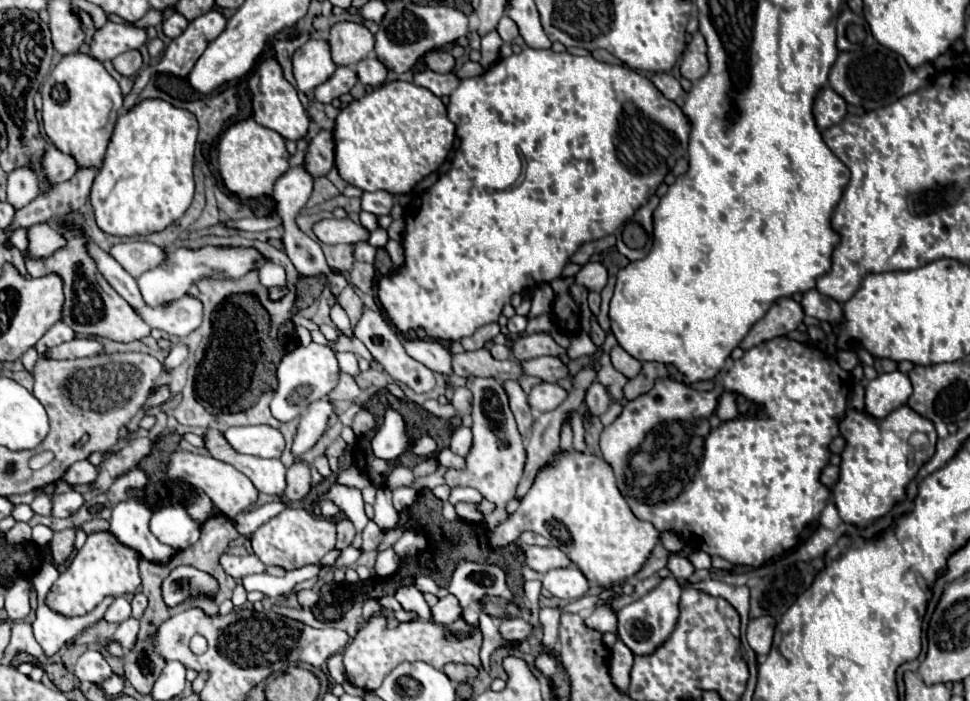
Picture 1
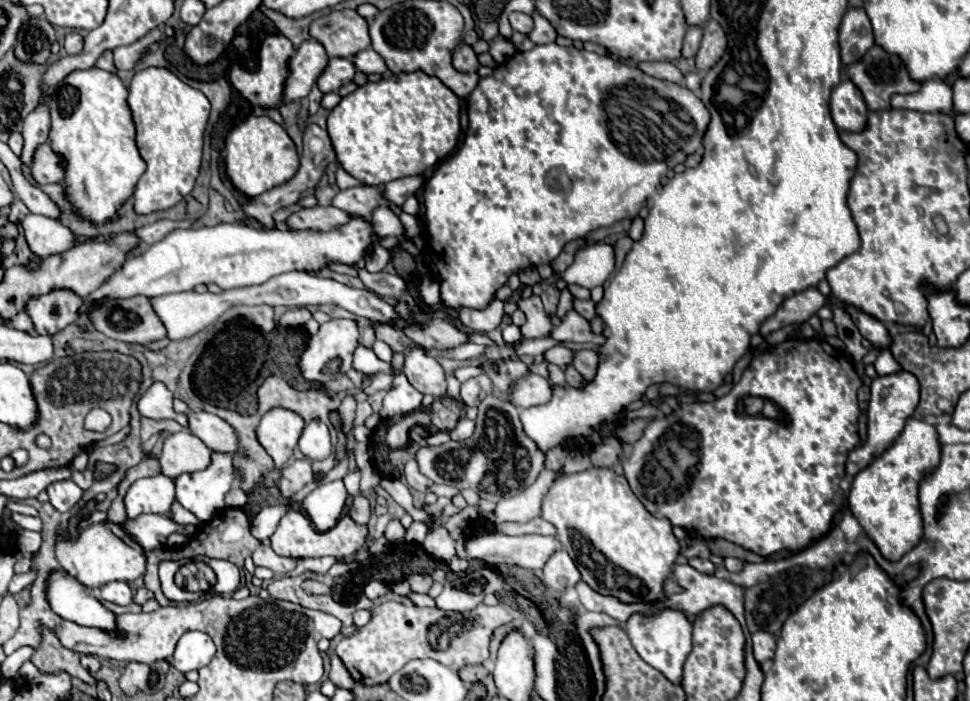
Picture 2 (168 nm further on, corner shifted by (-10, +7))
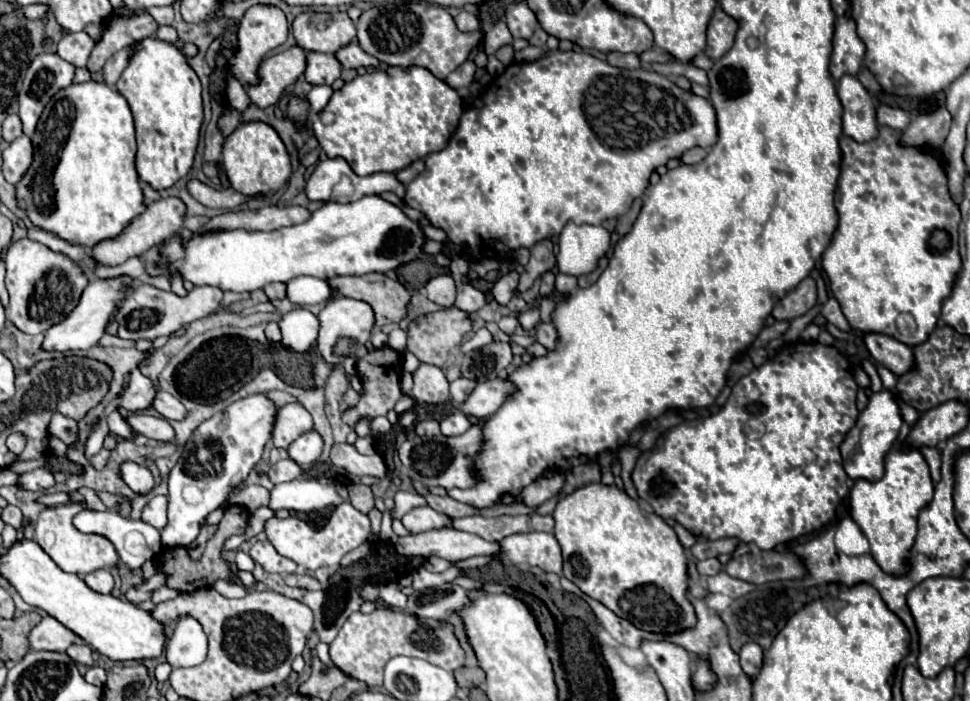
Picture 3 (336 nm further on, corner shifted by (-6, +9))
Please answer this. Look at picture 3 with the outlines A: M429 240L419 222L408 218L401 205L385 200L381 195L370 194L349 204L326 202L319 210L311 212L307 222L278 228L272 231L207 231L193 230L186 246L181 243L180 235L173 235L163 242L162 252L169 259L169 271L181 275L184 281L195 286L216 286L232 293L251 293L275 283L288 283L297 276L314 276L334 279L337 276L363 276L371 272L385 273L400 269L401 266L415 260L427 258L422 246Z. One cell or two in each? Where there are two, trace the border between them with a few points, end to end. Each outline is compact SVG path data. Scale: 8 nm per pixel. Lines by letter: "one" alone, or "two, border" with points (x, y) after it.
A: one

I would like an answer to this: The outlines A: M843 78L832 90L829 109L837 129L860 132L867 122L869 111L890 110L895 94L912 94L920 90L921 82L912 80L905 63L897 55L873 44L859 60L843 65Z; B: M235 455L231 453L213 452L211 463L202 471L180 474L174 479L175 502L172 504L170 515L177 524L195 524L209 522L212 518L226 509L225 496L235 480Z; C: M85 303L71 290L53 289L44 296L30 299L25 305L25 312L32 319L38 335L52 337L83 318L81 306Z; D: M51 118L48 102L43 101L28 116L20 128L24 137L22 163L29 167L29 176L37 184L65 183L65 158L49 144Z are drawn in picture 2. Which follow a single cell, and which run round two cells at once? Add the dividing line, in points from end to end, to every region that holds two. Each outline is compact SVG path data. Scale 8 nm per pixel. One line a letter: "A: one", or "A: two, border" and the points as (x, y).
A: two, border (843, 77), (848, 78), (859, 89), (869, 110)
B: two, border (175, 501), (188, 510), (201, 522)
C: one
D: two, border (48, 143), (42, 143), (35, 150), (31, 167)

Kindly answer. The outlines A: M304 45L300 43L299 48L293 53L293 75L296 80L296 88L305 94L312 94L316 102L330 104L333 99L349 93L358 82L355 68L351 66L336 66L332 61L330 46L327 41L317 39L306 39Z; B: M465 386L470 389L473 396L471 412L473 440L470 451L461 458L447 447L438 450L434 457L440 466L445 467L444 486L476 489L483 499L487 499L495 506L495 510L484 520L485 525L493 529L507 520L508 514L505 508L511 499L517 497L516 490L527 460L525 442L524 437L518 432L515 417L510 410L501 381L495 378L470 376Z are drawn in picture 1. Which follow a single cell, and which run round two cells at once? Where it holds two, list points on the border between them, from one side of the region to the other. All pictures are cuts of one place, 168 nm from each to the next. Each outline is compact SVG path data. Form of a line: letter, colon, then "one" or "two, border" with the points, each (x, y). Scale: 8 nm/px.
A: two, border (336, 66), (333, 73), (318, 84), (311, 93)
B: two, border (463, 458), (464, 462), (461, 467), (447, 466), (445, 468)

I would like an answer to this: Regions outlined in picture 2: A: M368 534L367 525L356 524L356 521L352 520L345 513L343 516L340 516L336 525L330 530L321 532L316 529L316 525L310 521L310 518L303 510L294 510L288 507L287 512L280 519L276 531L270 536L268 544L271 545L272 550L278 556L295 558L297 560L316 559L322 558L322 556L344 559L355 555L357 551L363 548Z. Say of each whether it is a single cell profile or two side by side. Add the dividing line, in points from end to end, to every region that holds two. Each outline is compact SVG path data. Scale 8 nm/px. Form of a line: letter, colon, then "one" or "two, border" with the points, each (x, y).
A: one

